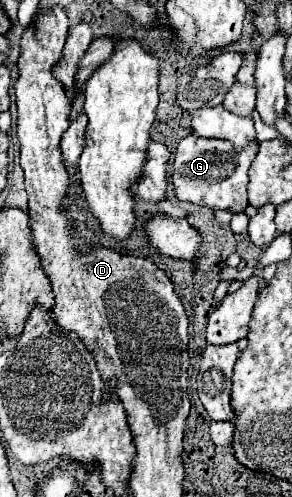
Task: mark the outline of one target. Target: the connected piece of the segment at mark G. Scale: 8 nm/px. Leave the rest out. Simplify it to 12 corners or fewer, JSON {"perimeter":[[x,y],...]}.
{"perimeter":[[195,134],[175,150],[179,200],[247,208],[257,150]]}

